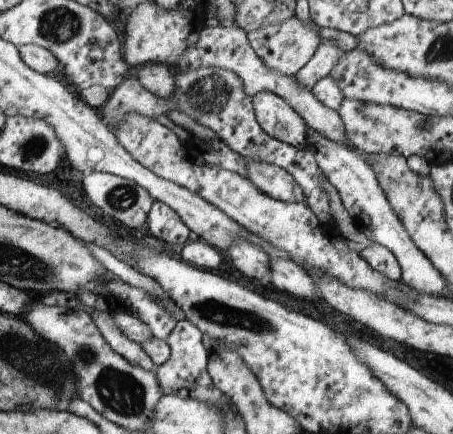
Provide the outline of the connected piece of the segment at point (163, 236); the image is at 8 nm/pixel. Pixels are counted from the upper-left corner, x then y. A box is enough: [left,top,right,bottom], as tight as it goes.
[145,201,190,246]

